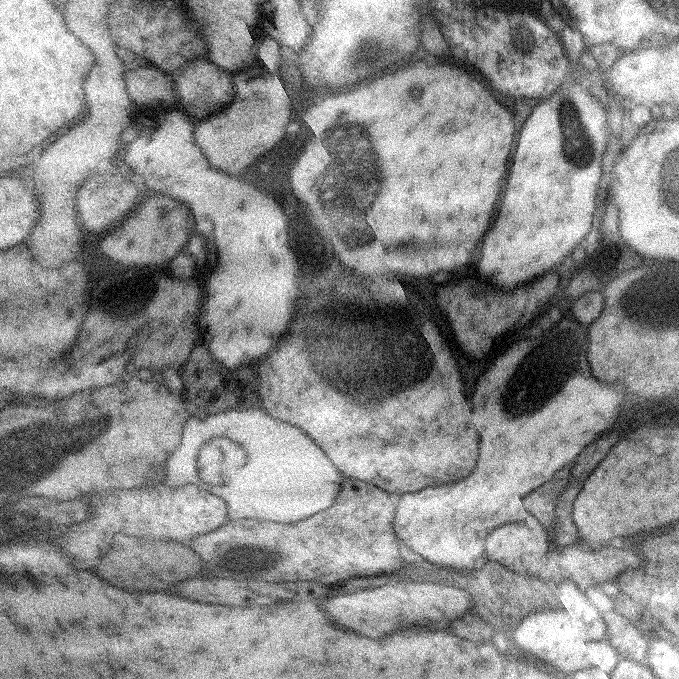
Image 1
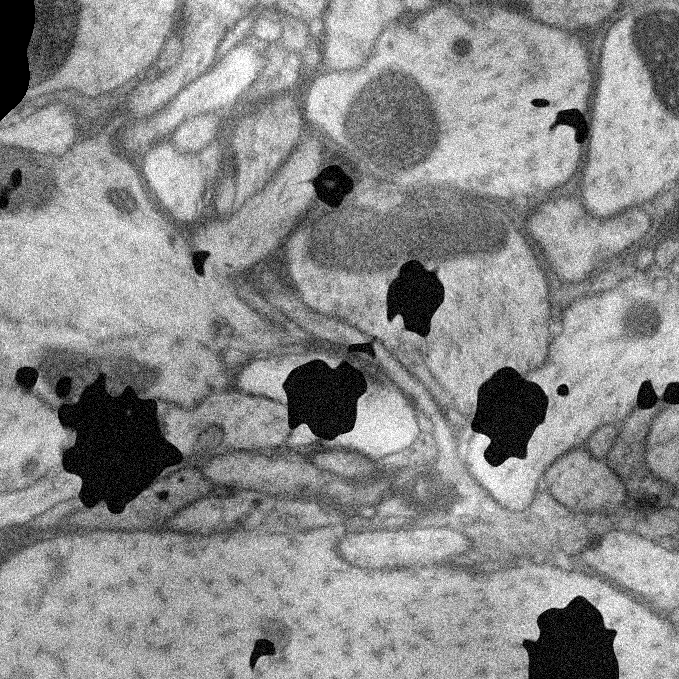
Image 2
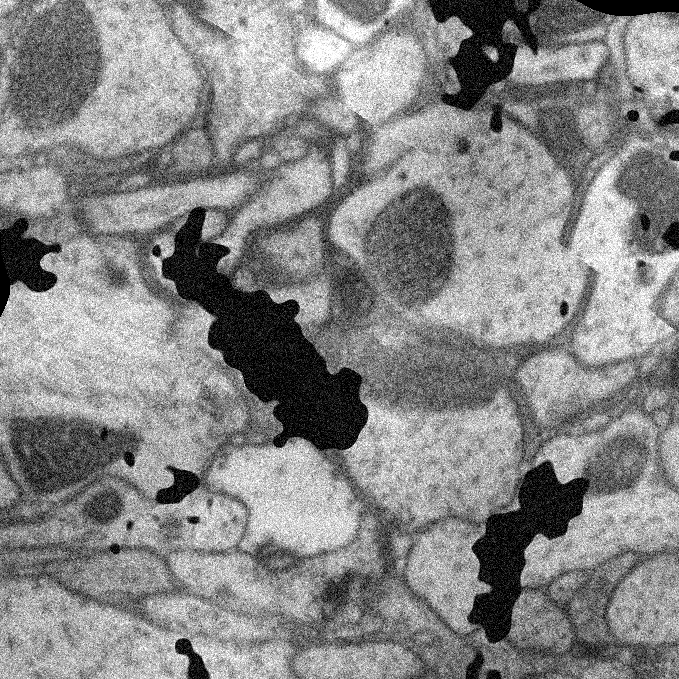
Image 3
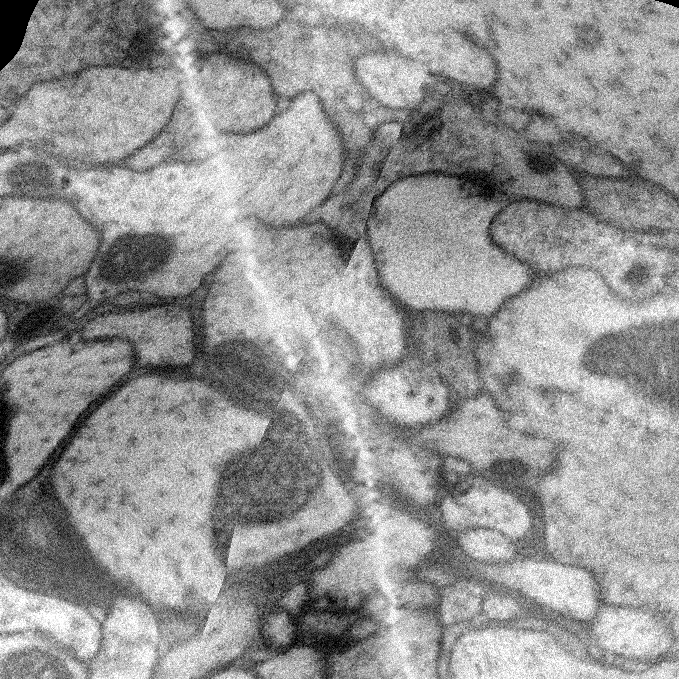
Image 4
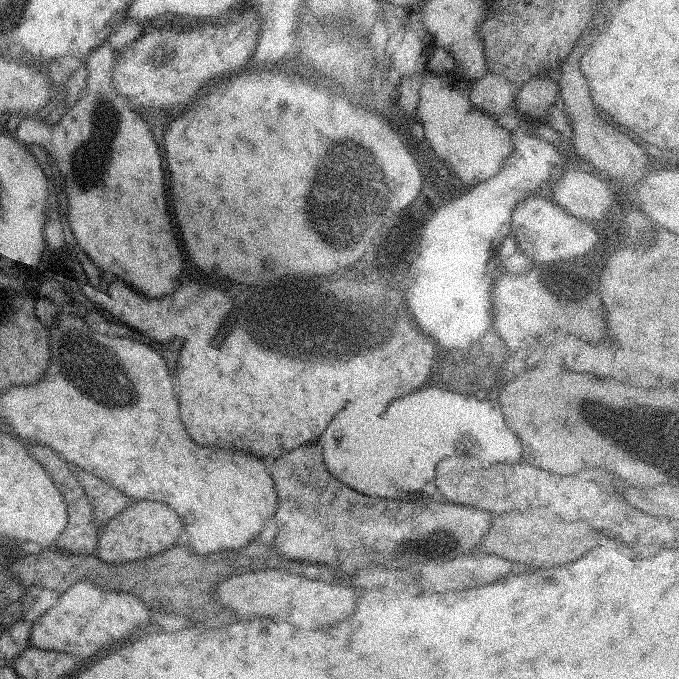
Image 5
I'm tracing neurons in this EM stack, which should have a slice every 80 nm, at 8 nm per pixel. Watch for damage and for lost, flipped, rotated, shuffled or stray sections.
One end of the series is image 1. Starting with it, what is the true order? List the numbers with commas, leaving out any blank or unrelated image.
1, 5, 4, 3, 2

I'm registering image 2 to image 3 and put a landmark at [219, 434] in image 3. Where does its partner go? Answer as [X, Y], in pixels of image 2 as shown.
[236, 350]

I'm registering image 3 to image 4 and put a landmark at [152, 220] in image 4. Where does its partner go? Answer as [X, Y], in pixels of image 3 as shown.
[602, 514]

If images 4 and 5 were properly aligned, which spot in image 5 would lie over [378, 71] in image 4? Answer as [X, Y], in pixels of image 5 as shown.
[252, 589]

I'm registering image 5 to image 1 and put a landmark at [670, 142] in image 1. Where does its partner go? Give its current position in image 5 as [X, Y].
[0, 164]

